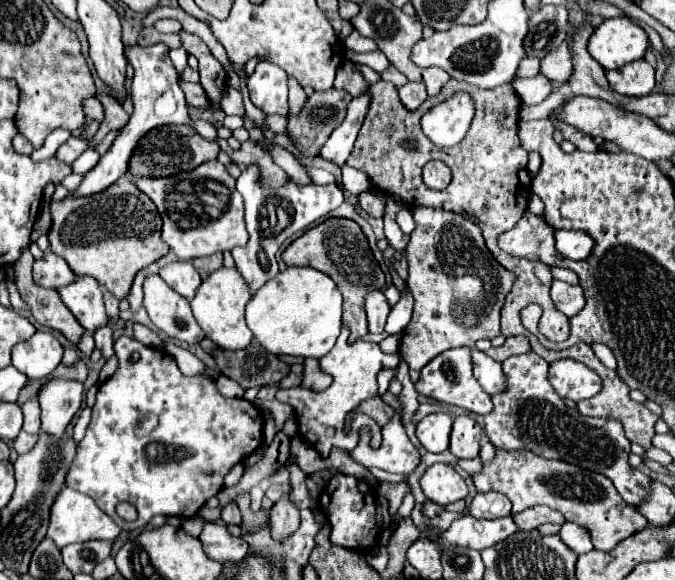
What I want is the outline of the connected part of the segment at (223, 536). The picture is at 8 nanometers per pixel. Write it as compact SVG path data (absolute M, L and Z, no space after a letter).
M208 522L200 534L200 542L204 544L204 552L218 562L238 562L248 554L248 542L244 538L234 538L226 526Z

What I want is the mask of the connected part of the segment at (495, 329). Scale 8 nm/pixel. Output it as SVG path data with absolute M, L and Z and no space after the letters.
M412 208L412 216L416 230L406 248L410 272L406 284L416 304L414 316L402 332L398 352L410 366L410 378L416 384L422 366L436 354L448 348L474 346L480 338L492 340L500 334L500 310L516 274L496 262L484 244L478 224L462 214Z

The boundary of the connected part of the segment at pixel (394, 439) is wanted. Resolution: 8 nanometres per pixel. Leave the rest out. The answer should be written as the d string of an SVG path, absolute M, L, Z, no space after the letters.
M386 392L382 400L394 408L394 416L390 422L382 428L382 446L370 448L366 444L360 444L354 452L356 462L364 464L366 468L380 468L386 472L398 472L404 476L410 476L416 466L420 464L420 452L406 436L406 430L402 426L402 402L392 392Z

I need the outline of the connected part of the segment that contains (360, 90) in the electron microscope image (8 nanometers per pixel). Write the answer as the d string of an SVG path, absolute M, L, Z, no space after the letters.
M342 62L342 66L336 72L336 80L334 80L334 88L336 90L344 90L348 92L352 98L364 94L368 90L368 82L364 80L364 76L358 72L358 68L352 62Z

